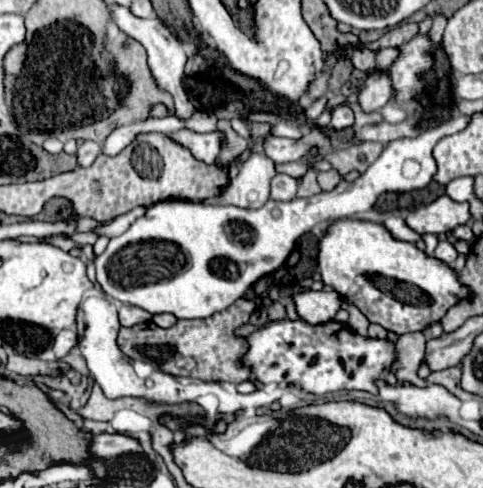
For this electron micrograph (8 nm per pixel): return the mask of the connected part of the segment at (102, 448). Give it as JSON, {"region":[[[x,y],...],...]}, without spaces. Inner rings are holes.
{"region":[[[99,434],[89,444],[89,460],[111,460],[139,450],[139,442],[123,434]]]}

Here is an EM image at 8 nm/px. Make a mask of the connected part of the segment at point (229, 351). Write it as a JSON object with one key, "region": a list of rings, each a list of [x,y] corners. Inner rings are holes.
{"region":[[[239,298],[233,306],[213,314],[205,320],[177,320],[175,326],[163,330],[153,322],[143,322],[131,328],[121,328],[117,344],[131,360],[143,360],[167,374],[187,376],[205,382],[245,382],[253,376],[249,366],[241,366],[241,354],[245,354],[245,338],[237,336],[235,330],[249,324],[257,304]]]}

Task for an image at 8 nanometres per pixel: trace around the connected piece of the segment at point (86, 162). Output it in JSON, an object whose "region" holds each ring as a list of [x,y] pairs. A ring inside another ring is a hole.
{"region":[[[87,140],[87,142],[79,144],[77,158],[79,158],[81,166],[91,166],[99,154],[101,154],[101,144],[97,144],[93,140]]]}

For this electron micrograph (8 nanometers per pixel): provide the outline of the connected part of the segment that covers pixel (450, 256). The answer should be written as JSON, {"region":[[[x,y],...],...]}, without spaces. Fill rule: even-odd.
{"region":[[[441,240],[433,256],[435,256],[437,260],[445,262],[447,266],[453,266],[453,264],[455,264],[455,260],[457,260],[457,250],[451,246],[451,242],[447,242],[447,240]]]}

